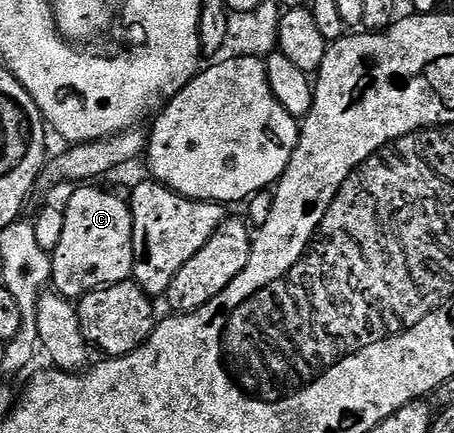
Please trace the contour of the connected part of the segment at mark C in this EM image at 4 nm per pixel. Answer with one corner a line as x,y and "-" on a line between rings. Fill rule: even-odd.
80,185
75,188
76,191
68,199
68,204
63,204
64,224
62,225
62,238
59,239
58,245
52,252
52,281
51,286
54,288
55,294
63,295
69,301
78,301
82,296
88,295
92,291
97,291
100,287
109,287
115,283
125,282
131,276
132,262
134,261
134,253
132,252
132,208
127,202
124,203
116,195
111,195
108,191
99,191
96,185

